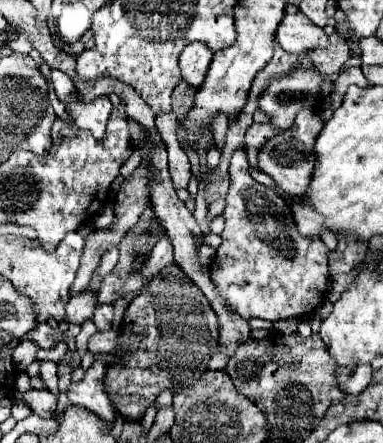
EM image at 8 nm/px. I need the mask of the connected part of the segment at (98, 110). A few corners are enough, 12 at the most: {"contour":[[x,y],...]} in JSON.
{"contour":[[78,92],[66,108],[78,128],[104,136],[112,104],[108,96],[84,102]]}

